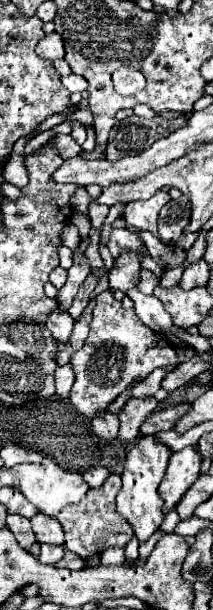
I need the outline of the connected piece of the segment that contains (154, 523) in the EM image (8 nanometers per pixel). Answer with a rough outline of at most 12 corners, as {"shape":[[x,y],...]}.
{"shape":[[150,435],[130,449],[116,497],[140,543],[164,521],[158,485],[172,451]]}

